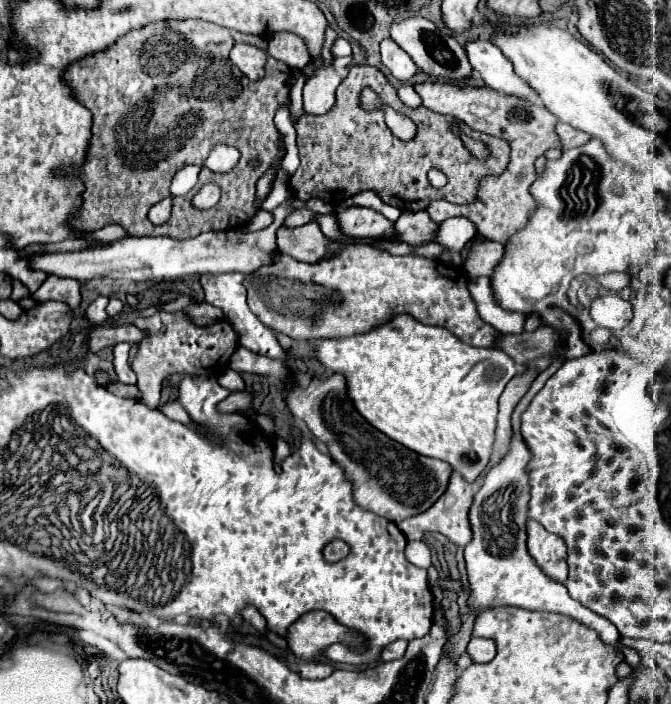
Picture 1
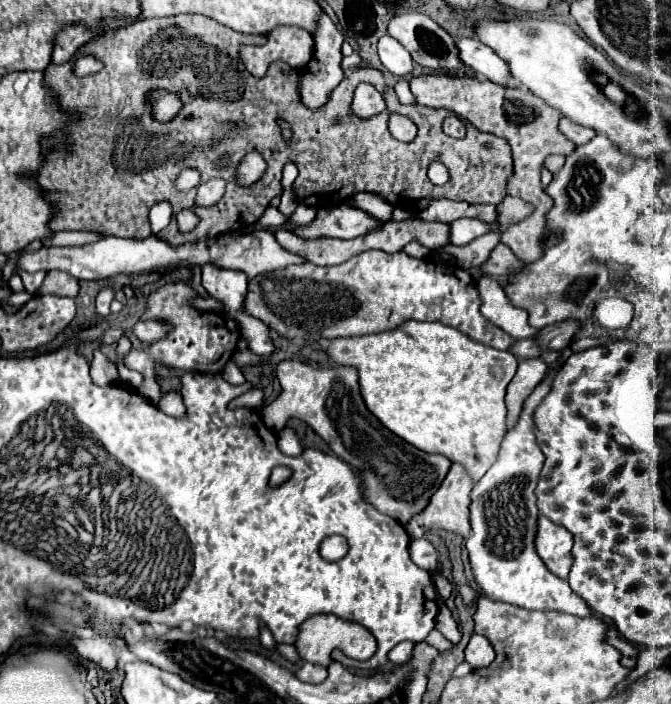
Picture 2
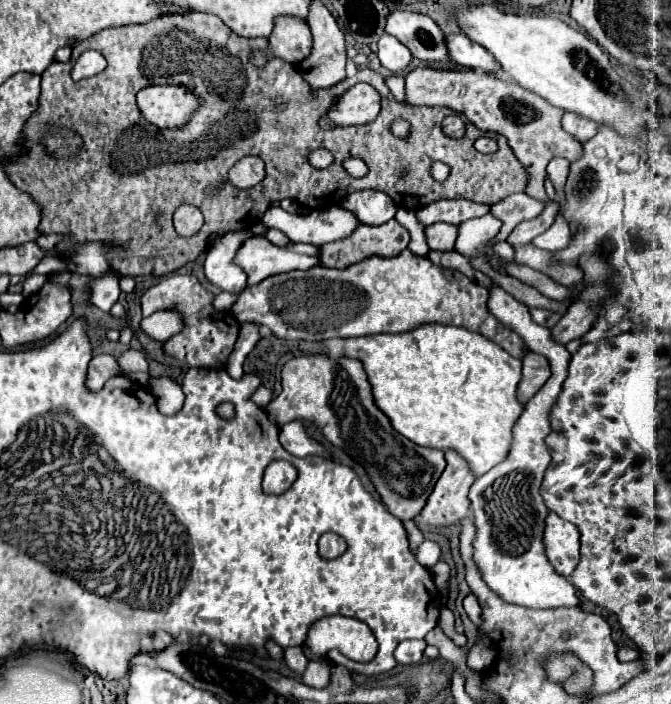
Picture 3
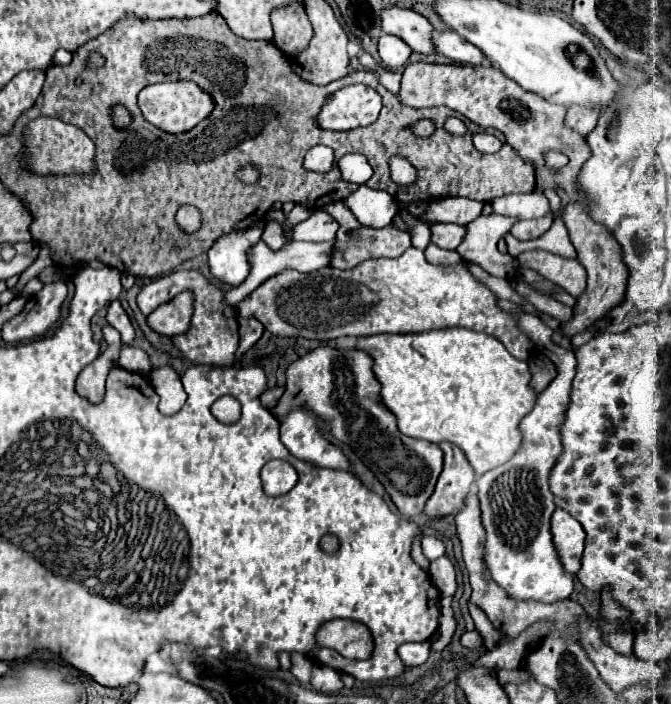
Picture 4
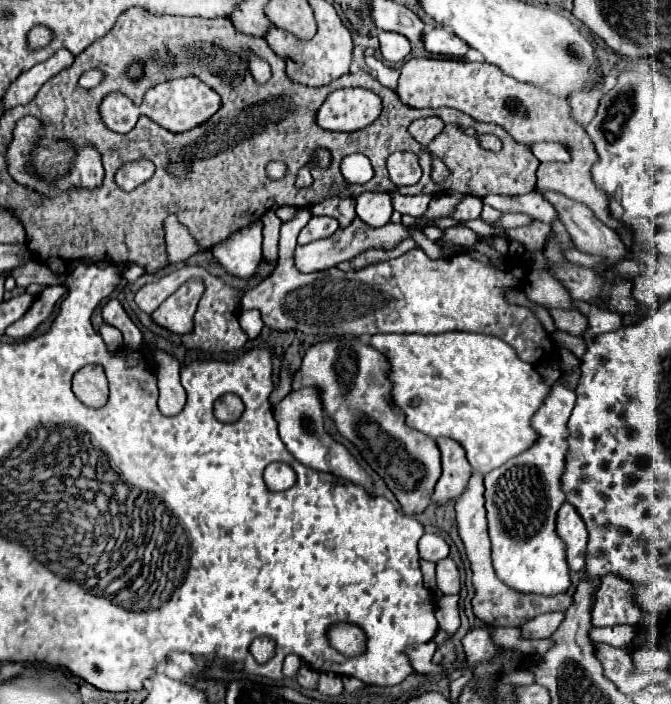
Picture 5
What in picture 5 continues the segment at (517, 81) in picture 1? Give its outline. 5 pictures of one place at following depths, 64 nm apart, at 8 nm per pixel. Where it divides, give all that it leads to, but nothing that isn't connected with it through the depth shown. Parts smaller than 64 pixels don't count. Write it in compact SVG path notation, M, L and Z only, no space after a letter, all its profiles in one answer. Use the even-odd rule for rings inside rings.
M442 26L426 30L422 36L422 44L428 52L448 58L464 58L468 52L468 44L464 44L464 40L460 40L452 30Z

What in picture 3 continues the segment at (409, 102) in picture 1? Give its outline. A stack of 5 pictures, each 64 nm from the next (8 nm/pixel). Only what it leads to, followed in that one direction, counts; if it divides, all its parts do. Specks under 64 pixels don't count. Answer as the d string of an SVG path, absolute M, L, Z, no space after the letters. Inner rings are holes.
M392 74L392 76L386 76L384 82L386 82L386 86L390 88L390 92L394 94L394 98L396 98L398 102L402 102L402 100L404 100L404 76Z

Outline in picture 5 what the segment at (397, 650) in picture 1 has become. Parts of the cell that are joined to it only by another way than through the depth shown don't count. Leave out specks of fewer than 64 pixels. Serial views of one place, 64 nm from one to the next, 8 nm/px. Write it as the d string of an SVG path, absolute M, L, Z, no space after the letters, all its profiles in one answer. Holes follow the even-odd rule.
M430 641L424 644L416 644L410 650L410 660L416 672L420 674L440 674L444 668L438 664L432 664L432 656L436 650L436 643Z

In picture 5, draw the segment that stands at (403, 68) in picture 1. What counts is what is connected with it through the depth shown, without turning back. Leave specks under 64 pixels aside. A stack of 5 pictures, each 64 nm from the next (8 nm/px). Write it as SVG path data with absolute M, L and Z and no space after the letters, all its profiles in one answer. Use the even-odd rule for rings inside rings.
M380 32L380 52L388 62L402 62L410 54L410 40L398 32Z

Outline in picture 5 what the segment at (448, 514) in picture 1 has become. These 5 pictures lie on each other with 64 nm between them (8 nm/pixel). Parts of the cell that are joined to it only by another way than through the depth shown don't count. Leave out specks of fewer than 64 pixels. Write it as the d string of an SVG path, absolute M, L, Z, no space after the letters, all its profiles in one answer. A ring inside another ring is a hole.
M438 438L436 440L440 452L442 452L442 476L436 484L434 502L446 502L450 498L456 498L468 484L468 478L472 476L472 466L466 460L466 452L460 442L452 438Z

